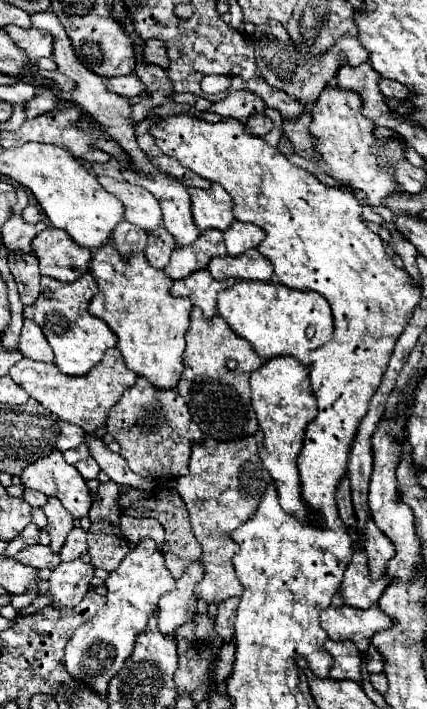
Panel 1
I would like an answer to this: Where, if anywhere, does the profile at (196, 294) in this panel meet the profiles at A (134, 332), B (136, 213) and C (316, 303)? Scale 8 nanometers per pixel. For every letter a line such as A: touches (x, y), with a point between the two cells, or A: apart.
A: touches (179, 296)
B: apart
C: touches (220, 293)

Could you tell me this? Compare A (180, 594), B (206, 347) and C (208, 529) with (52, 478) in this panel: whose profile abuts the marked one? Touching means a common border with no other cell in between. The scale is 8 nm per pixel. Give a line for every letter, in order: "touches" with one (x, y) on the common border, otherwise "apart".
A: apart
B: apart
C: apart

